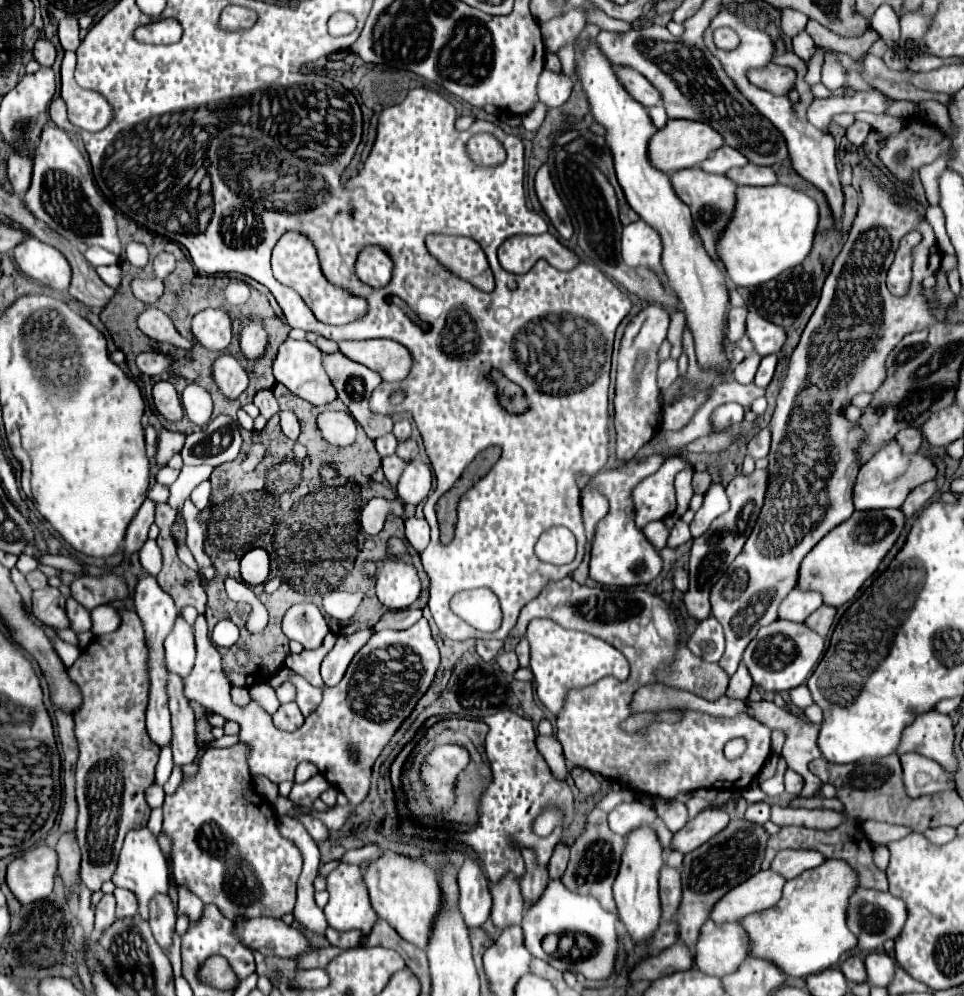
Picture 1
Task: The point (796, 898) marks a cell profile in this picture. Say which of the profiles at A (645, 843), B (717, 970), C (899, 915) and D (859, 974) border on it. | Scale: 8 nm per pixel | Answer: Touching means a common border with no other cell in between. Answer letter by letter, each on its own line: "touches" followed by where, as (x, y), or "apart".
A: apart
B: touches (746, 937)
C: touches (846, 920)
D: touches (842, 958)

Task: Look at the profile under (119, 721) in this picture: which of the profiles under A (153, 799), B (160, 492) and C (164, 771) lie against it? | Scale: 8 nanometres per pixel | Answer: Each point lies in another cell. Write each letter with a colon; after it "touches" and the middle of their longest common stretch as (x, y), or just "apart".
A: touches (145, 797)
B: apart
C: touches (156, 764)

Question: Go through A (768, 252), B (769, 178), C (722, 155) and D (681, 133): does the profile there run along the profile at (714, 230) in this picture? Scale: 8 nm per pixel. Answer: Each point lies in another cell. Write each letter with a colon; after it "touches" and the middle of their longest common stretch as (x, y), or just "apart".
A: touches (727, 222)
B: touches (730, 179)
C: touches (710, 172)
D: touches (684, 168)

